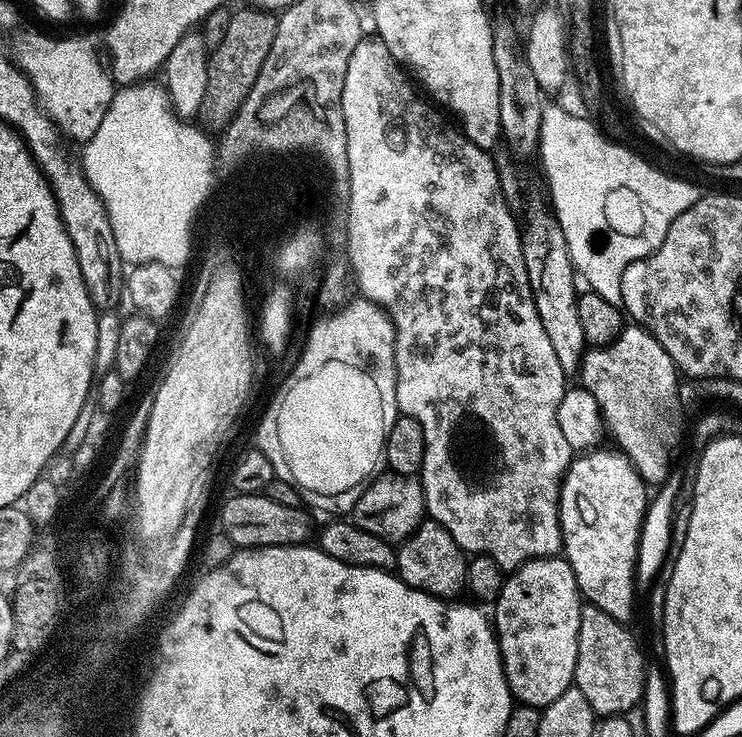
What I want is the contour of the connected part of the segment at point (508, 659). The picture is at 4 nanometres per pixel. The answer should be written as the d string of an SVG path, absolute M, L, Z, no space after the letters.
M559 555L527 560L505 579L494 607L496 641L512 695L521 705L543 710L574 684L582 607L574 570Z

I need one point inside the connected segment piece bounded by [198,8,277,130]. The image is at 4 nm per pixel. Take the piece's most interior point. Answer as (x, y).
(232, 69)

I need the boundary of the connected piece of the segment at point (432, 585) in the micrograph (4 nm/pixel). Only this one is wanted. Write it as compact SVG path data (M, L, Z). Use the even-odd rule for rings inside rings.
M428 518L421 522L405 540L399 541L395 554L395 575L411 588L417 588L441 598L456 598L459 597L456 596L459 592L465 591L464 579L468 569L466 554L437 520Z

